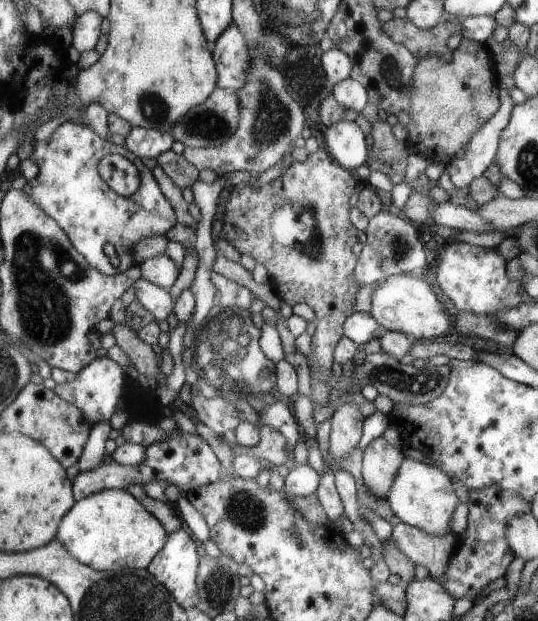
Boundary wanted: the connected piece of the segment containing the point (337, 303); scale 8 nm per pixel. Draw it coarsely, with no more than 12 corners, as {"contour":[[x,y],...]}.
{"contour":[[324,147],[233,187],[220,237],[314,310],[311,400],[326,407],[362,288],[350,197]]}

